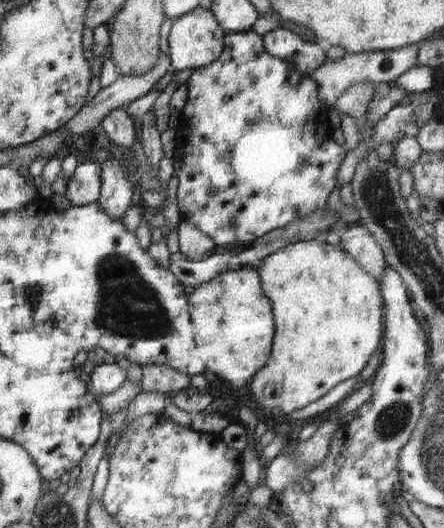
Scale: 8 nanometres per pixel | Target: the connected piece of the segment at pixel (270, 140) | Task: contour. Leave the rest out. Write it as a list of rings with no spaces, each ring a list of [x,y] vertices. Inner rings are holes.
[[[254,30],[242,32],[227,32],[226,49],[215,62],[204,67],[195,69],[192,75],[186,81],[188,86],[188,101],[181,109],[184,113],[184,125],[178,131],[178,137],[175,139],[174,156],[174,178],[177,184],[177,201],[182,221],[192,223],[200,231],[210,236],[218,246],[231,246],[238,244],[247,246],[253,243],[262,235],[269,234],[274,230],[288,226],[288,223],[296,219],[304,218],[324,208],[330,191],[336,187],[336,173],[338,167],[344,159],[344,149],[340,145],[332,145],[328,139],[328,127],[324,125],[326,111],[322,109],[322,103],[318,101],[318,84],[310,75],[296,69],[293,64],[273,56],[266,50],[263,43],[263,36]]]

